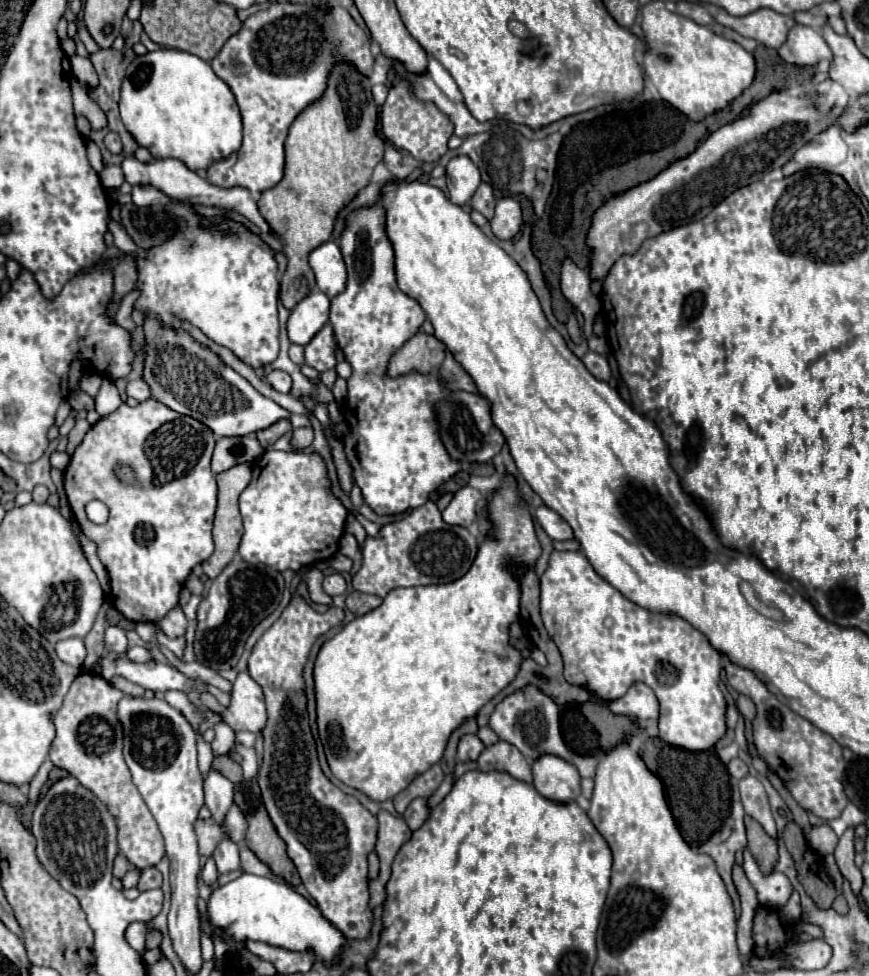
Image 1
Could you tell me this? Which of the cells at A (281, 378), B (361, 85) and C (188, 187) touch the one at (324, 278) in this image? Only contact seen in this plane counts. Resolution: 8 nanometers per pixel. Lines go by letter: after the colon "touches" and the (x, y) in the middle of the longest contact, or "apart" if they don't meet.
A: apart
B: touches (309, 263)
C: apart

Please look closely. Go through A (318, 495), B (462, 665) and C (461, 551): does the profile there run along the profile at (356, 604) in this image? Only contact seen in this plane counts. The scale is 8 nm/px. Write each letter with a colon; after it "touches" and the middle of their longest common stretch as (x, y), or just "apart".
A: apart
B: touches (371, 610)
C: touches (368, 593)

